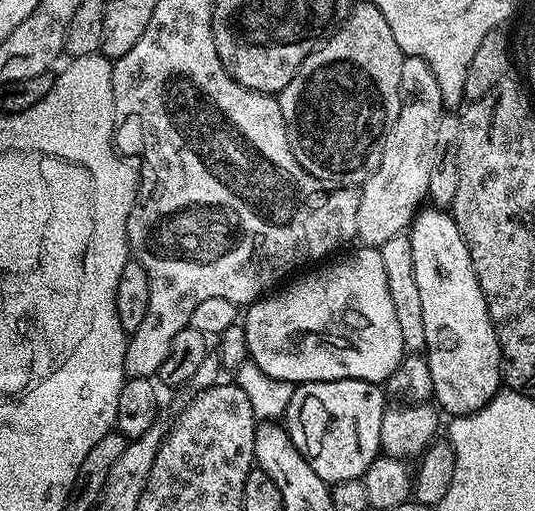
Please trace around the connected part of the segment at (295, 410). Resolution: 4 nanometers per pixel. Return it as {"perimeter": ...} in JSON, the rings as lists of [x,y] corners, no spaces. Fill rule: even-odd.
{"perimeter":[[[363,379],[300,383],[288,402],[284,426],[292,445],[312,465],[316,477],[333,485],[361,479],[368,465],[378,458],[382,450],[380,421],[384,421],[387,406],[387,392],[379,384]]]}

